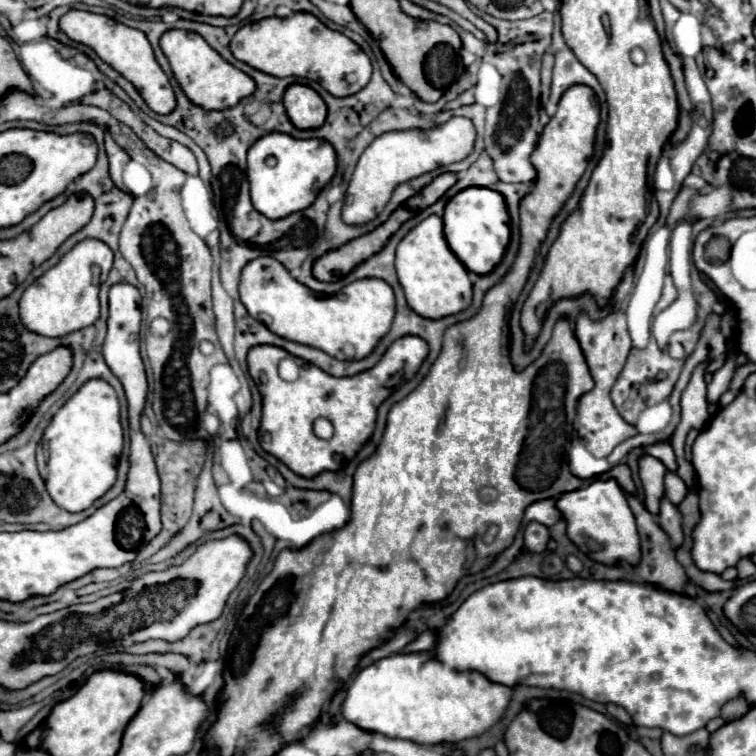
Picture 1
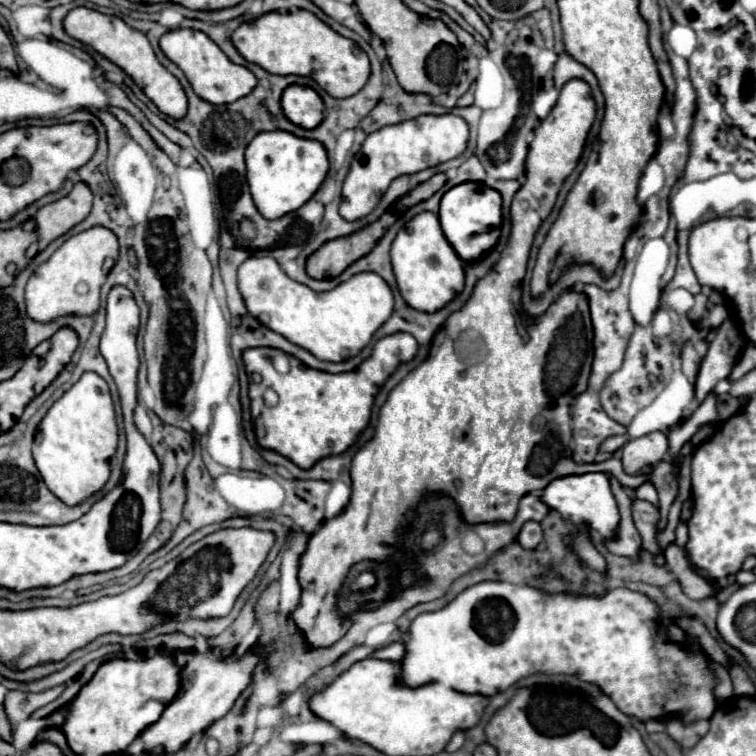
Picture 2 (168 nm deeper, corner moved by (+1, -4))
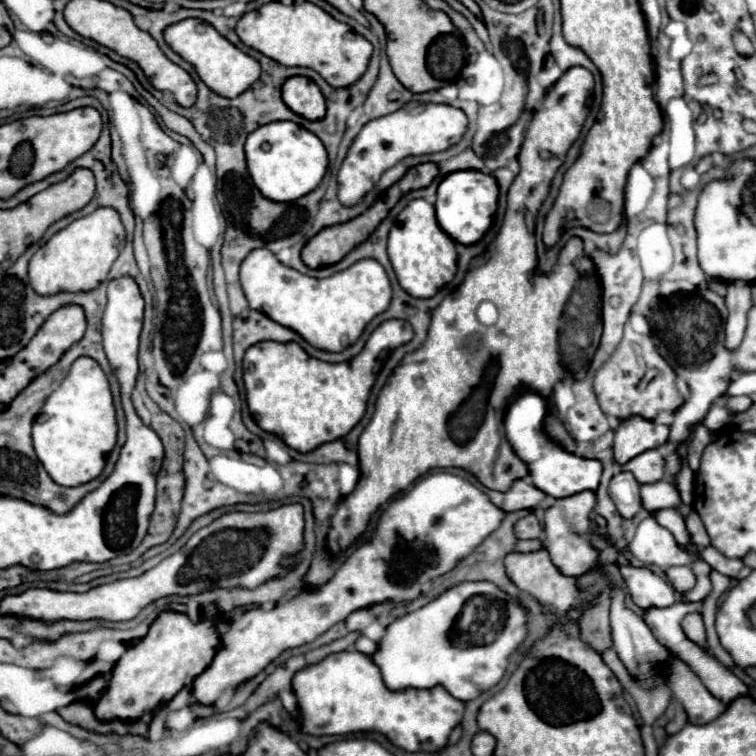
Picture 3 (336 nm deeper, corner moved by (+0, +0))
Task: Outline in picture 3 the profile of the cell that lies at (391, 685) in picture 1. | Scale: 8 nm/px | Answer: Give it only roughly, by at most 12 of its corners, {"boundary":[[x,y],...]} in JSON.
{"boundary":[[358,651],[292,677],[306,735],[378,731],[434,753],[460,725],[446,689],[392,693]]}

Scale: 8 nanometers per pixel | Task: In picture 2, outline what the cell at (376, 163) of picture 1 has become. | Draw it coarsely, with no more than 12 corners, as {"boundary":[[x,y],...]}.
{"boundary":[[421,115],[363,141],[339,215],[367,217],[393,179],[459,157],[469,127]]}

